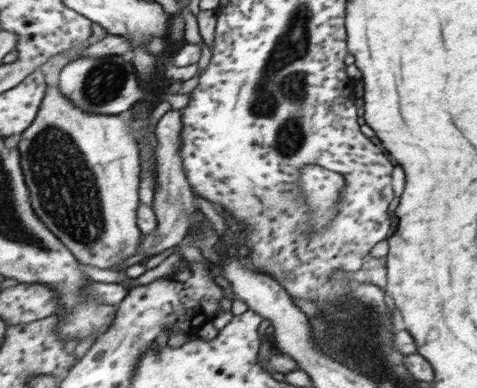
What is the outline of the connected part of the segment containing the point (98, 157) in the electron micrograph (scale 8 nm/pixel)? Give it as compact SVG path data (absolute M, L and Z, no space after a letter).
M49 86L42 110L34 124L22 134L22 162L26 162L26 178L34 190L34 208L42 220L54 230L84 265L102 270L122 268L130 256L140 255L144 232L140 228L142 190L141 146L134 134L134 111L124 114L92 114L78 108L61 86Z

